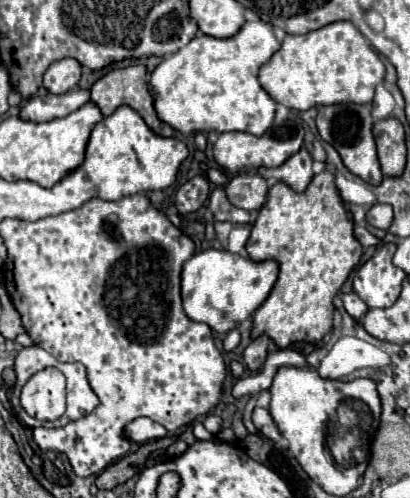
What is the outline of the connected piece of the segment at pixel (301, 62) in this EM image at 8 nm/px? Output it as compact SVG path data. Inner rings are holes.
M332 22L304 36L286 34L280 50L262 64L258 78L274 102L304 112L330 104L370 104L376 84L384 80L384 64L354 24Z

